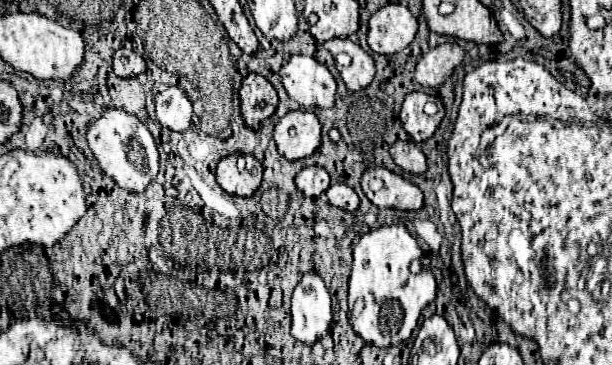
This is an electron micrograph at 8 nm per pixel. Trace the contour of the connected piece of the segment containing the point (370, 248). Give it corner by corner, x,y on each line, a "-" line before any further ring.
384,225
376,231
370,231
362,235
358,245
354,247
354,261
348,277
348,319
354,333
360,335
364,343
384,349
384,347
396,347
412,335
414,327
418,325
422,309
436,297
434,275
426,269
418,269
416,273
410,269
412,261
418,261
420,257
422,251
404,225

